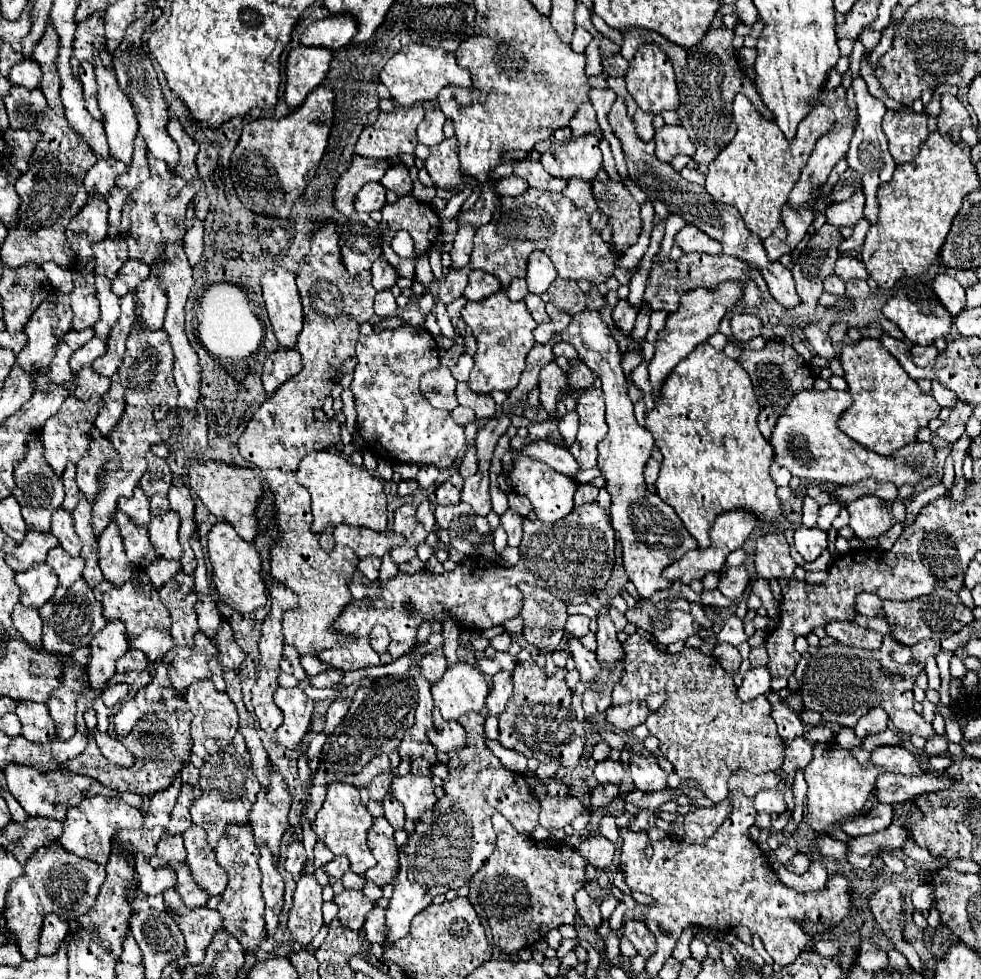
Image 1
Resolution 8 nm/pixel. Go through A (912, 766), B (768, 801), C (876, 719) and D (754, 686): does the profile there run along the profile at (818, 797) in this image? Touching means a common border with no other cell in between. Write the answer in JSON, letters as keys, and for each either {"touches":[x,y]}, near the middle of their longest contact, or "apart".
{"A":{"touches":[878,765]},"B":"apart","C":{"touches":[854,734]},"D":"apart"}

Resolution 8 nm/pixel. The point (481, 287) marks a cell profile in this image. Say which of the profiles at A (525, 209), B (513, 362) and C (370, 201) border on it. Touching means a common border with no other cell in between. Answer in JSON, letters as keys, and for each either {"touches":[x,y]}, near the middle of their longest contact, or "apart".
{"A":{"touches":[489,273]},"B":{"touches":[485,297]},"C":"apart"}

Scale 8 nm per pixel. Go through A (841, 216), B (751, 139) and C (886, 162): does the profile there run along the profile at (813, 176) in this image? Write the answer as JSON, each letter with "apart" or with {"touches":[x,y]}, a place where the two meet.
{"A":"apart","B":{"touches":[807,161]},"C":{"touches":[855,121]}}

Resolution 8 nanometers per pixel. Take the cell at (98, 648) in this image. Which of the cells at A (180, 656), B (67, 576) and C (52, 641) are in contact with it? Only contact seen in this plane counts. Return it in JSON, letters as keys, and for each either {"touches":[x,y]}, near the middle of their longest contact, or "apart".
{"A":"apart","B":"apart","C":{"touches":[98,632]}}

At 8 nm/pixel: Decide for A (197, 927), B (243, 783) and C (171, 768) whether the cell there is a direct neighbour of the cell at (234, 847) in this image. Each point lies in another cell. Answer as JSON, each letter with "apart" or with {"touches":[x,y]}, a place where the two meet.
{"A":{"touches":[222,917]},"B":{"touches":[226,833]},"C":"apart"}

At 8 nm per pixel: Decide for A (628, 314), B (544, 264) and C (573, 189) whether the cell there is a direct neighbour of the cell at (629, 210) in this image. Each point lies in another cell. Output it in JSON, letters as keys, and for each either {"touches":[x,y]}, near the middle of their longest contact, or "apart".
{"A":"apart","B":"apart","C":{"touches":[593,197]}}

